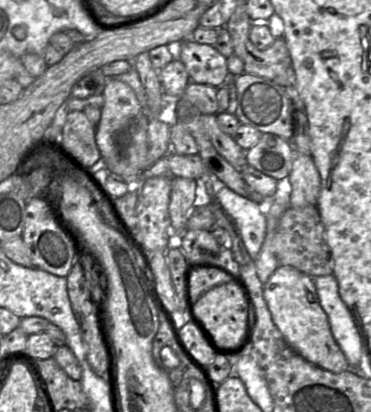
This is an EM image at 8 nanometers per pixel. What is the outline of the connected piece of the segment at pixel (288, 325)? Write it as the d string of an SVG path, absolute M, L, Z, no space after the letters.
M278 266L263 285L263 296L274 324L299 355L332 373L349 369L347 359L331 333L328 317L319 304L312 277L291 266Z

